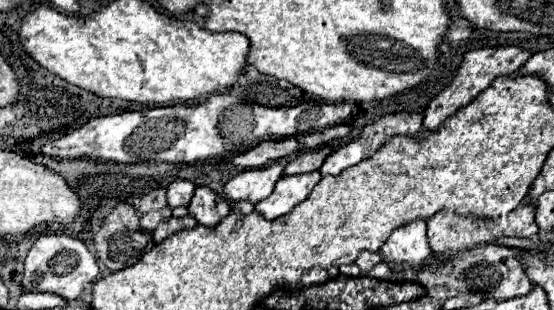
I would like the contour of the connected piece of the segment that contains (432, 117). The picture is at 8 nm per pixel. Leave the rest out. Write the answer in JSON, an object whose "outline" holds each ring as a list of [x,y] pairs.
{"outline":[[[494,46],[494,48],[480,48],[480,50],[472,50],[468,54],[464,54],[464,62],[456,74],[456,78],[452,80],[452,84],[448,88],[444,88],[424,110],[424,120],[422,120],[422,128],[426,132],[436,132],[442,122],[446,118],[450,118],[452,114],[458,112],[458,108],[466,106],[468,102],[472,102],[482,90],[486,90],[498,76],[510,76],[514,74],[526,60],[530,58],[530,54],[522,48],[516,46]]]}

